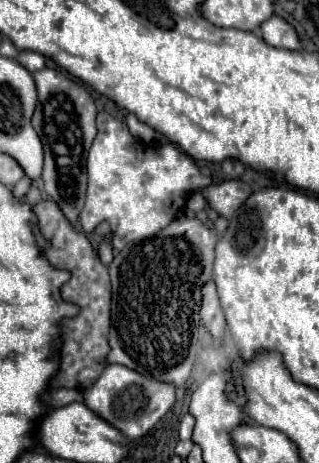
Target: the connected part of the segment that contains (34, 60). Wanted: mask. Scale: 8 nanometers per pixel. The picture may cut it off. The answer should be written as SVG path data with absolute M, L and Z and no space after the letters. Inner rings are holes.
M20 51L18 59L16 59L24 69L28 69L30 73L44 69L44 55L36 53L36 51Z

